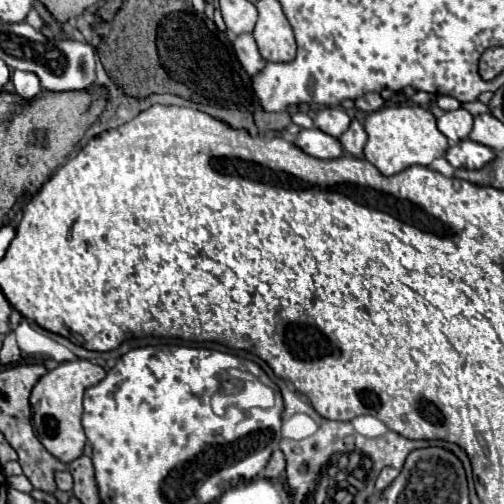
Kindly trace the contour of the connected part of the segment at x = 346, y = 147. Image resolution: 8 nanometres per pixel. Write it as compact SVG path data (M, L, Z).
M357 119L351 121L351 127L339 137L341 145L343 145L343 151L347 155L353 155L353 157L363 157L363 147L365 147L365 141L367 141L367 135L361 127L361 123Z

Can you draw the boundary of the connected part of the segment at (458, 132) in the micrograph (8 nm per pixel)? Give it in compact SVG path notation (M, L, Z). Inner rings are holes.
M463 107L457 111L447 111L437 119L437 127L439 131L451 139L451 141L461 141L469 135L471 127L473 127L473 117L469 111L465 111Z

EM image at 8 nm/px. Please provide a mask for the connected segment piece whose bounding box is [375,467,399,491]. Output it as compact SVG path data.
M385 467L385 469L379 473L379 477L377 477L377 483L375 483L377 491L383 491L397 475L399 475L399 471L397 471L395 467Z

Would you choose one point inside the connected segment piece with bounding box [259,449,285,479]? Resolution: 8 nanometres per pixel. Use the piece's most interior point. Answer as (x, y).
(276, 466)

